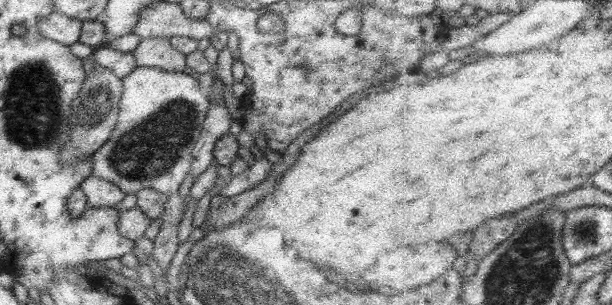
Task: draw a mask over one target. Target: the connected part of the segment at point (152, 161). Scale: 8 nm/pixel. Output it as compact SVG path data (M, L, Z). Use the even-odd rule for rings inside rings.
M137 66L121 82L122 95L118 100L117 121L108 141L92 154L91 174L115 184L125 194L145 188L153 188L162 194L177 191L191 167L191 151L200 138L209 106L207 97L200 92L195 75L188 71L166 72L158 68Z

